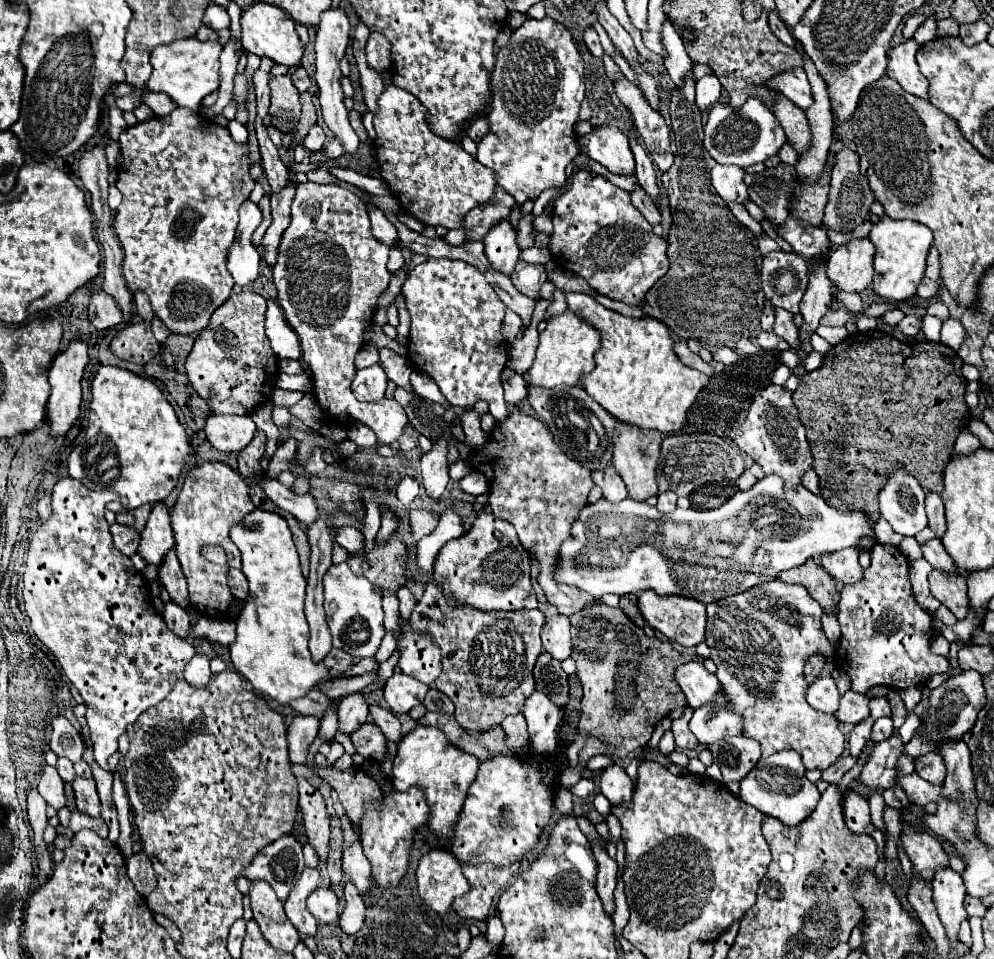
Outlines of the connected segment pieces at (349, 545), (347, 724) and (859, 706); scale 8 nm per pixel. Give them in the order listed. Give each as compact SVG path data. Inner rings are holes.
M341 526L335 528L335 542L339 546L343 546L347 552L355 552L355 550L363 550L365 546L365 538L361 534L361 530L353 528L353 526Z
M351 694L351 696L345 696L339 704L339 712L337 712L337 718L339 718L339 726L337 730L351 736L361 724L365 724L367 720L367 714L369 714L369 708L365 704L365 698L361 694Z
M849 690L843 694L839 710L833 716L843 724L857 724L869 716L869 698L865 694L855 694L853 690Z

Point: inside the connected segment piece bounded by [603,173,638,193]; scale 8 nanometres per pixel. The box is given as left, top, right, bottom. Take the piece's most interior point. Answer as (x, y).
(628, 183)

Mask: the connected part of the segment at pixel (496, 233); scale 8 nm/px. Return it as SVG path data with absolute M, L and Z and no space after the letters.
M507 220L497 222L485 236L483 236L485 254L491 266L503 274L511 274L519 260L519 246L515 242L515 230Z

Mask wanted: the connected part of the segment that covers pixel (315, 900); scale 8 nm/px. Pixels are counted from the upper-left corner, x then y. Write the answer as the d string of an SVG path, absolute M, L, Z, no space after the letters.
M315 888L307 898L307 908L319 924L331 924L339 920L339 900L327 888Z

